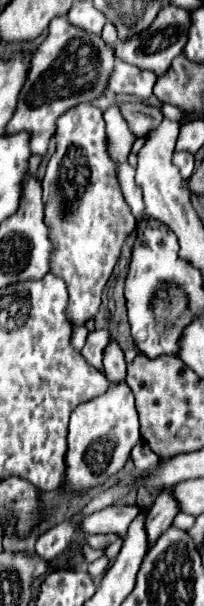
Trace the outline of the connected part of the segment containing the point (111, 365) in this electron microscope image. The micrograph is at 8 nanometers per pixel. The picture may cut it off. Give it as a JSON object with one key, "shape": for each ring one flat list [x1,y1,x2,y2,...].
{"shape":[[110,341,110,345,104,351,104,375,110,383,122,383,126,379,126,361,124,353,118,347,116,341]]}

